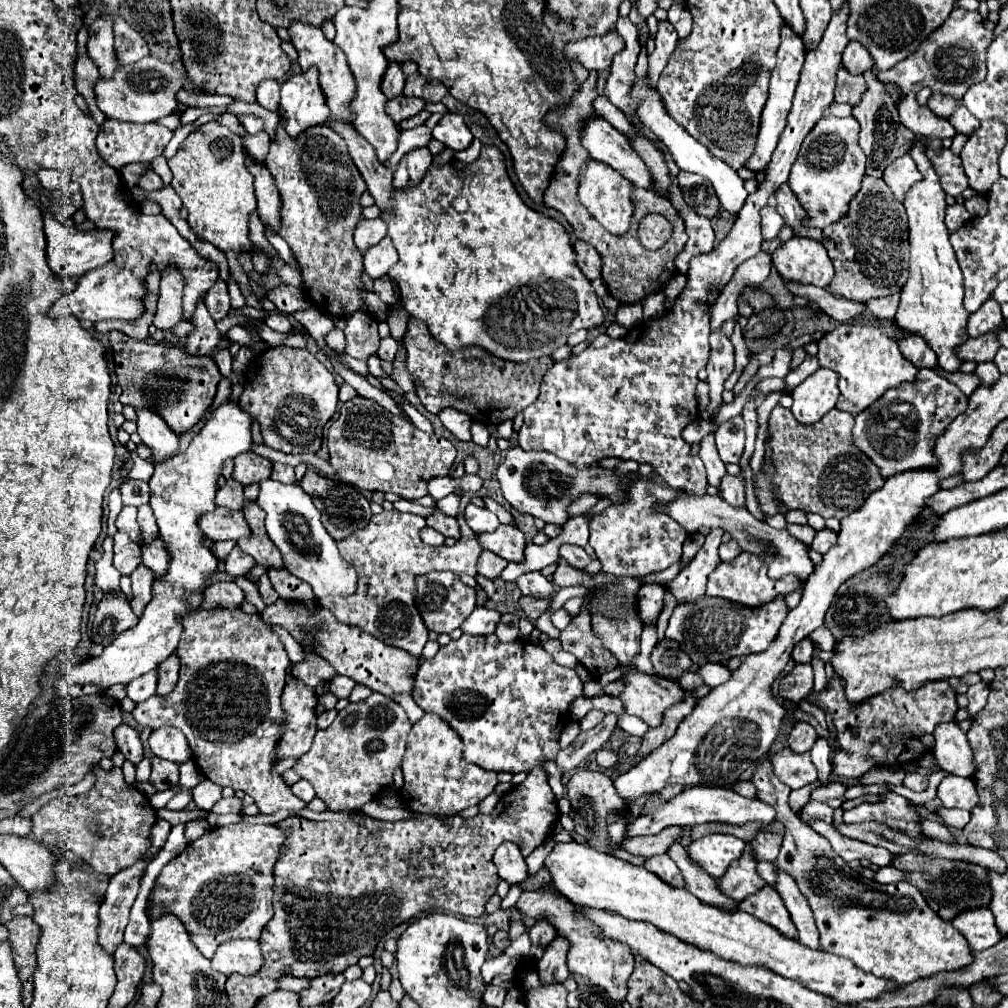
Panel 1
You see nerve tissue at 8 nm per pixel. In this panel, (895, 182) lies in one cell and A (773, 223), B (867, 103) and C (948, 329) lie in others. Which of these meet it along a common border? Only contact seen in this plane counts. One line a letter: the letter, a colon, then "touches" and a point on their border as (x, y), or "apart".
A: apart
B: touches (893, 161)
C: touches (918, 170)

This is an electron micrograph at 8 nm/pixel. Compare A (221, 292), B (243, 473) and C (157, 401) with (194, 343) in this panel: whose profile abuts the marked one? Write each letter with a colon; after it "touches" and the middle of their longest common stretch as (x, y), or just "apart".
A: touches (209, 312)
B: apart
C: touches (192, 354)

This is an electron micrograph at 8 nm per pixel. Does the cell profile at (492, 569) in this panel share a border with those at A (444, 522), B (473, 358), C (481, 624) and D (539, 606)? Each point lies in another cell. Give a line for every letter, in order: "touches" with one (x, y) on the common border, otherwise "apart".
A: apart
B: apart
C: apart
D: apart

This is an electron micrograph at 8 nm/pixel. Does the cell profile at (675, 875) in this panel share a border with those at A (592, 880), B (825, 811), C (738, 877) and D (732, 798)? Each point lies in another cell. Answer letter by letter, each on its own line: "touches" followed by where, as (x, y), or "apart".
A: touches (662, 879)
B: apart
C: apart
D: apart

